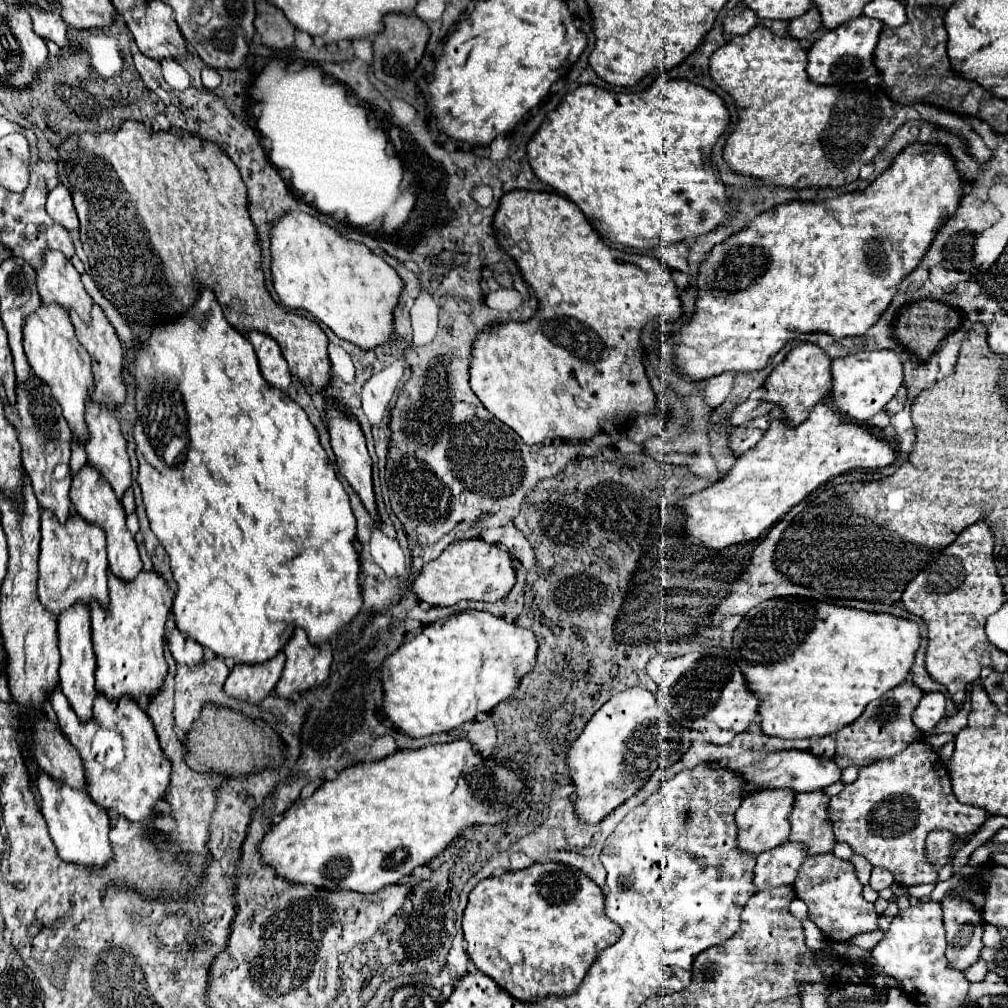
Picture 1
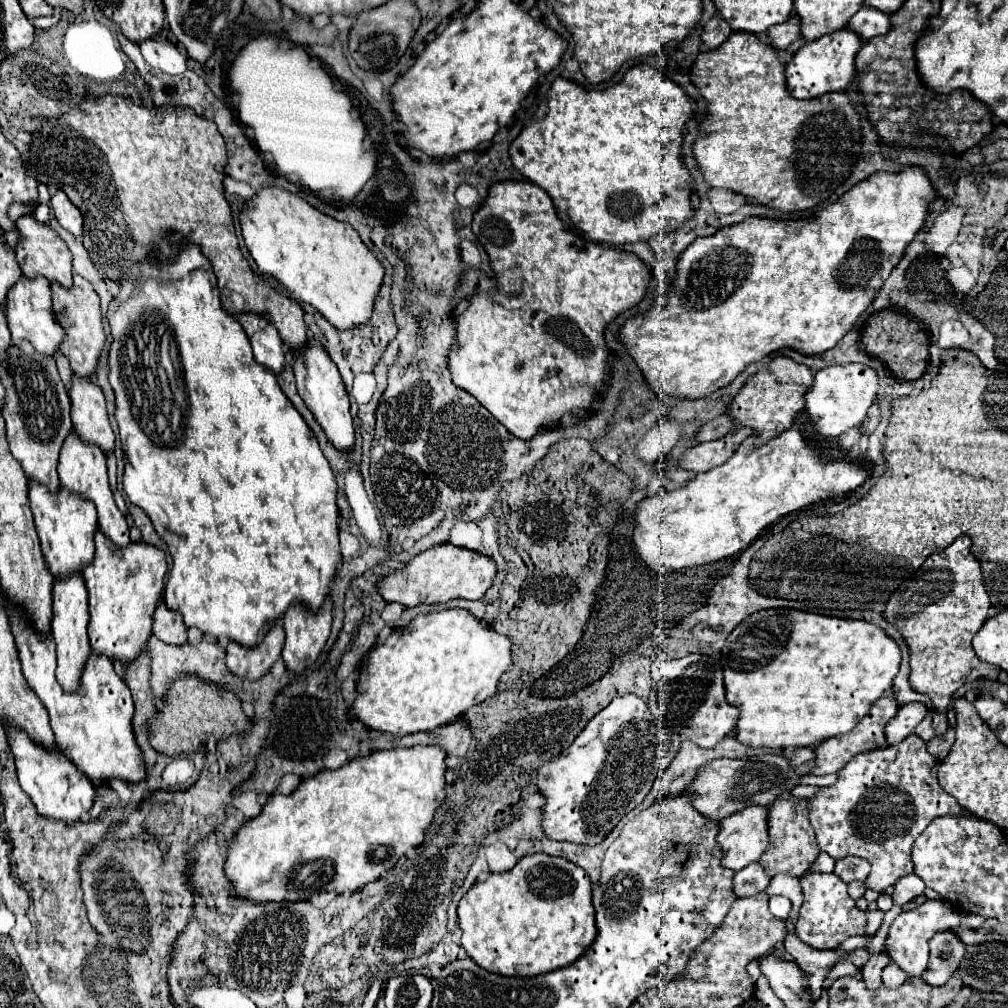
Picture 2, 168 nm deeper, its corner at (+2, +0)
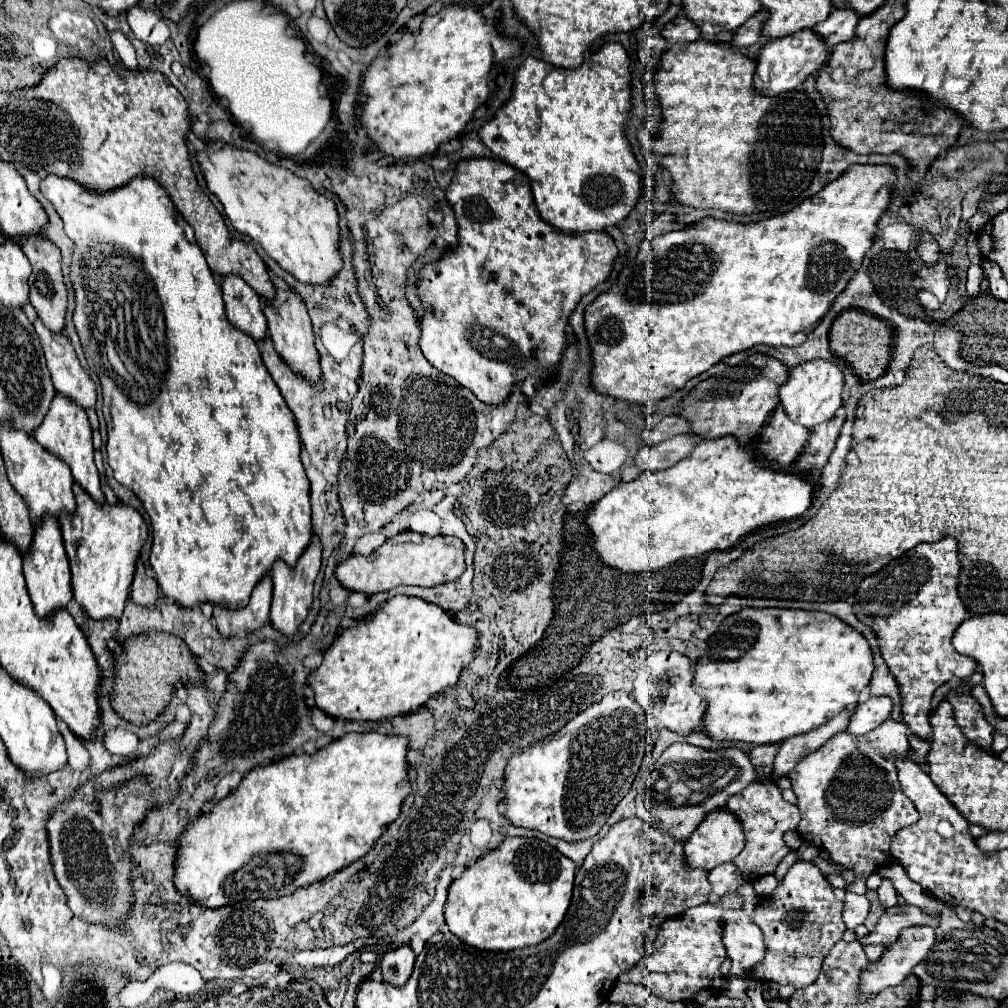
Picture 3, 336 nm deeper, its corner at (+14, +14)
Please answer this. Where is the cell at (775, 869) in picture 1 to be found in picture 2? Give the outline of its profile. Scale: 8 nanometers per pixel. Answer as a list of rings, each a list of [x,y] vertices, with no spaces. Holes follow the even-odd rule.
[[[751,862],[743,870],[739,870],[733,878],[737,896],[753,896],[763,892],[771,884],[771,876],[765,872],[761,862]]]

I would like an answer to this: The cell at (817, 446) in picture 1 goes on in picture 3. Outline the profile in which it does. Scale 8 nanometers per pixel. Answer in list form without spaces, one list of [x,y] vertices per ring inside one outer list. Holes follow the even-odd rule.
[[[721,436],[699,442],[687,458],[679,460],[671,468],[645,472],[633,482],[621,482],[617,488],[599,498],[585,516],[593,534],[593,550],[599,560],[625,574],[653,572],[681,558],[701,556],[713,550],[729,550],[743,536],[759,528],[799,518],[811,506],[813,486],[803,476],[773,470],[753,456],[757,454],[739,446],[733,436]]]

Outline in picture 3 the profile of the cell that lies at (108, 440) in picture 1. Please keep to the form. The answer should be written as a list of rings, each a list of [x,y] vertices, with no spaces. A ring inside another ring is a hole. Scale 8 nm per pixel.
[[[39,318],[33,326],[39,334],[55,390],[71,400],[77,400],[77,404],[83,404],[83,408],[93,408],[97,400],[95,382],[83,370],[67,336],[51,332]]]

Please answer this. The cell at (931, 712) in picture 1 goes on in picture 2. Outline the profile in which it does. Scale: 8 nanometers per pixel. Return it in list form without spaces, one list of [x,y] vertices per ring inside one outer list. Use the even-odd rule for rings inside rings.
[[[911,702],[899,708],[897,716],[893,718],[893,722],[889,722],[889,726],[885,728],[887,734],[887,742],[889,744],[899,744],[903,738],[907,738],[909,734],[913,734],[915,726],[929,714],[929,708],[921,702]]]

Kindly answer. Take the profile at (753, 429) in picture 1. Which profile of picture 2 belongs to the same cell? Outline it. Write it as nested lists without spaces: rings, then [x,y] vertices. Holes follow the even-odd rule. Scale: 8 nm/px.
[[[733,428],[731,432],[727,432],[723,438],[713,440],[713,442],[701,442],[697,446],[693,446],[683,458],[681,458],[681,466],[685,470],[693,470],[693,472],[703,472],[715,466],[721,466],[723,462],[727,462],[733,452],[737,450],[737,446],[749,438],[753,434],[751,428]]]

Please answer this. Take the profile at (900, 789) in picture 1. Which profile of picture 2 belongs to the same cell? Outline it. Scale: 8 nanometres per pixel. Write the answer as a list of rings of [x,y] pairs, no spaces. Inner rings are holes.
[[[909,734],[909,738],[897,746],[857,754],[857,758],[839,770],[835,786],[819,788],[817,796],[809,798],[809,818],[819,848],[835,860],[845,856],[869,860],[871,874],[865,882],[877,892],[913,874],[911,846],[929,822],[939,816],[971,814],[941,790],[937,768],[939,760],[927,752],[927,744],[917,734]]]

